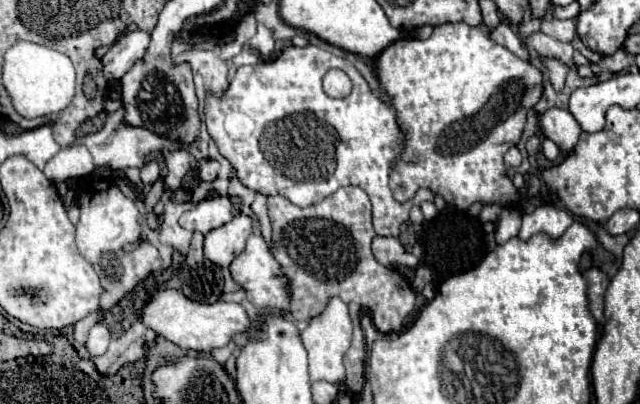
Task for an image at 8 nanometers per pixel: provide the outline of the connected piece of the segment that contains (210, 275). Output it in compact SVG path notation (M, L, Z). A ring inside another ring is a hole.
M195 232L191 240L189 254L185 258L187 284L183 284L183 294L193 302L213 304L223 294L223 274L221 268L203 256L203 234Z

